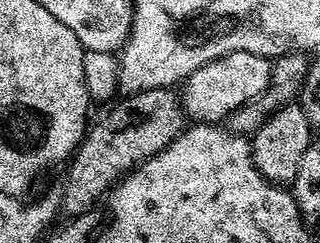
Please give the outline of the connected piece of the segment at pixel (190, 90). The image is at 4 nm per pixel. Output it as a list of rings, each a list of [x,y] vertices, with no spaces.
[[[243,49],[204,63],[204,67],[192,71],[192,75],[181,82],[180,96],[185,116],[194,123],[221,122],[242,105],[265,93],[270,85],[271,72],[271,58],[252,55]]]

